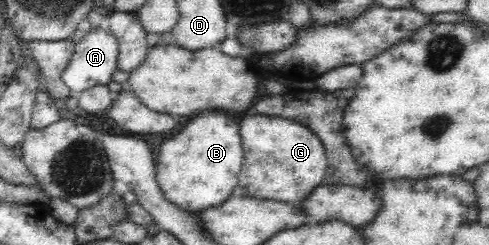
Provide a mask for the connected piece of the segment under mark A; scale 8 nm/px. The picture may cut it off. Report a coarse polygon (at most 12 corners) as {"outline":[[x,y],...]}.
{"outline":[[87,29],[62,79],[74,94],[108,84],[117,36]]}

